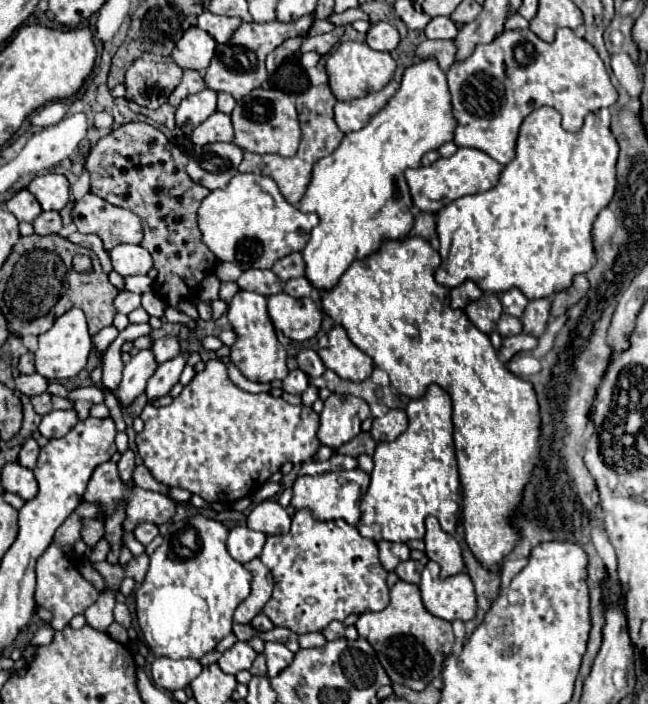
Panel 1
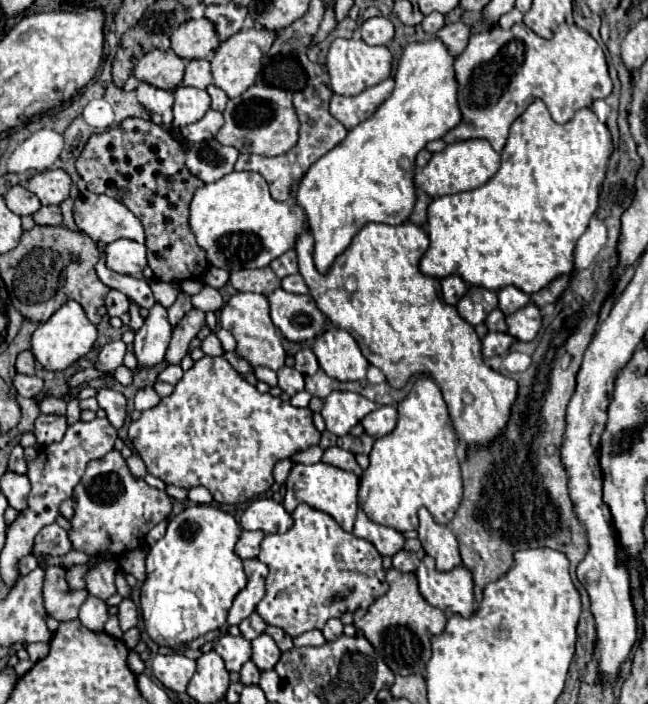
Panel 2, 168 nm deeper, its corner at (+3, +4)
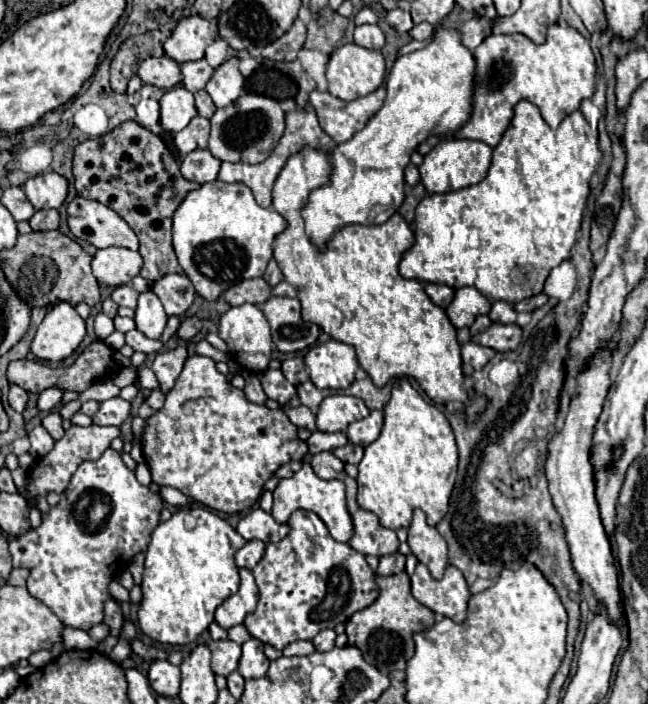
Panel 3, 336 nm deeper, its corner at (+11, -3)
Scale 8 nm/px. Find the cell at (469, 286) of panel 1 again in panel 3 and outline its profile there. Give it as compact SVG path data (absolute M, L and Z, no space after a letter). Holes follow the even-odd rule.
M424 284L424 290L430 296L430 300L440 308L446 308L454 296L454 290L446 284Z

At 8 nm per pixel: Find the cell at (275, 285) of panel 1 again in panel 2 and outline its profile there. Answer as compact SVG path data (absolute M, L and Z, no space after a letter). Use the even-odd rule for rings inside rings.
M270 267L262 269L242 269L230 275L230 283L236 291L254 291L262 295L270 295L280 287L280 279L272 273Z

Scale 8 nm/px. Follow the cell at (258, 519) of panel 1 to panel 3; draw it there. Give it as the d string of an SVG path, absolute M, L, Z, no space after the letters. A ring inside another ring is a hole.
M262 508L250 510L236 528L244 540L262 540L262 542L280 542L288 534L286 524L278 524L268 512Z

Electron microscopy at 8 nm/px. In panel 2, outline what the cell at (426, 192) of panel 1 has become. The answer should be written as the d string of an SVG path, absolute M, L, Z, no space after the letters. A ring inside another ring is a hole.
M484 139L458 141L452 145L446 145L440 153L434 153L432 159L426 163L426 167L416 171L414 185L422 189L428 197L454 195L454 193L472 191L472 189L482 187L486 181L490 181L496 175L498 169L500 169L500 155L492 149L488 141Z

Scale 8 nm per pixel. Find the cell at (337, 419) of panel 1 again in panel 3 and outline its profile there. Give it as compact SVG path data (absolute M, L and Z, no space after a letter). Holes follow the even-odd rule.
M332 394L322 400L316 414L316 426L322 432L344 432L350 422L362 420L370 414L366 404L356 396Z

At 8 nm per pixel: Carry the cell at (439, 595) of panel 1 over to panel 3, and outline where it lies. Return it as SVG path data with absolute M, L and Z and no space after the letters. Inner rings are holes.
M424 564L416 566L412 576L412 594L418 602L428 606L434 614L462 622L468 608L468 584L462 572L454 566L448 566L440 580L434 580Z

